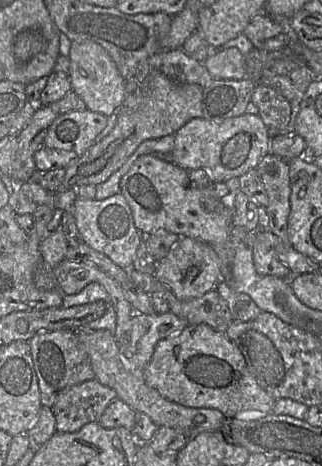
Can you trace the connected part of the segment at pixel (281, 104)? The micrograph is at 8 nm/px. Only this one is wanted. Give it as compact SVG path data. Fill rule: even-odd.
M257 84L252 93L251 103L258 108L258 116L271 138L288 132L292 111L289 102L282 95L268 86Z

